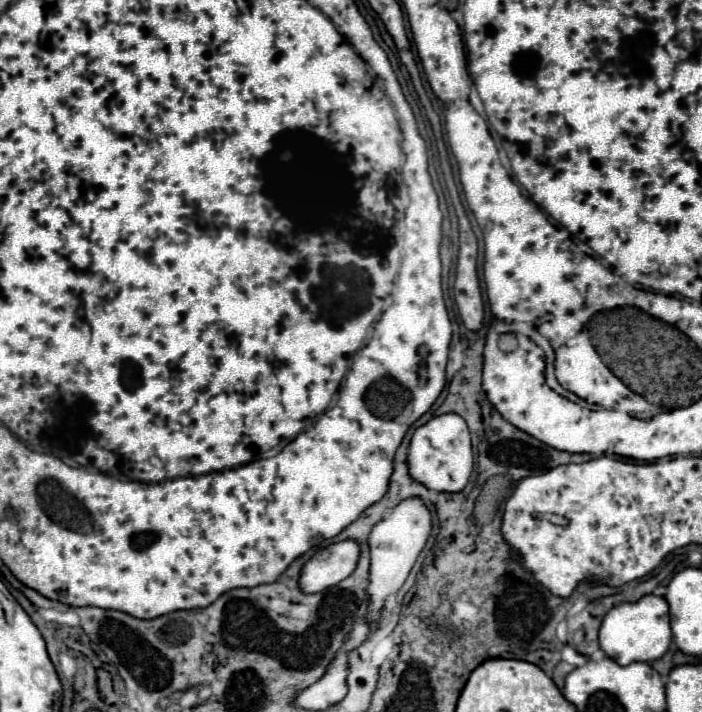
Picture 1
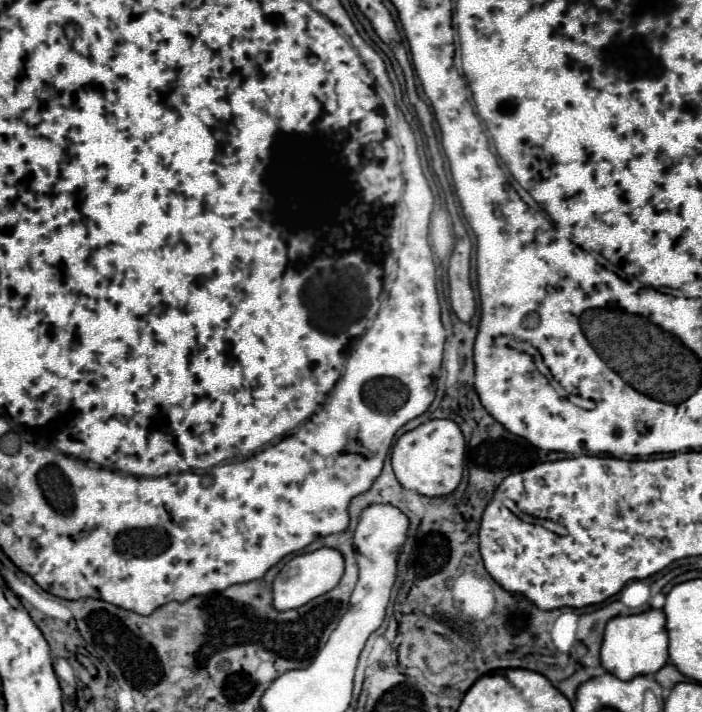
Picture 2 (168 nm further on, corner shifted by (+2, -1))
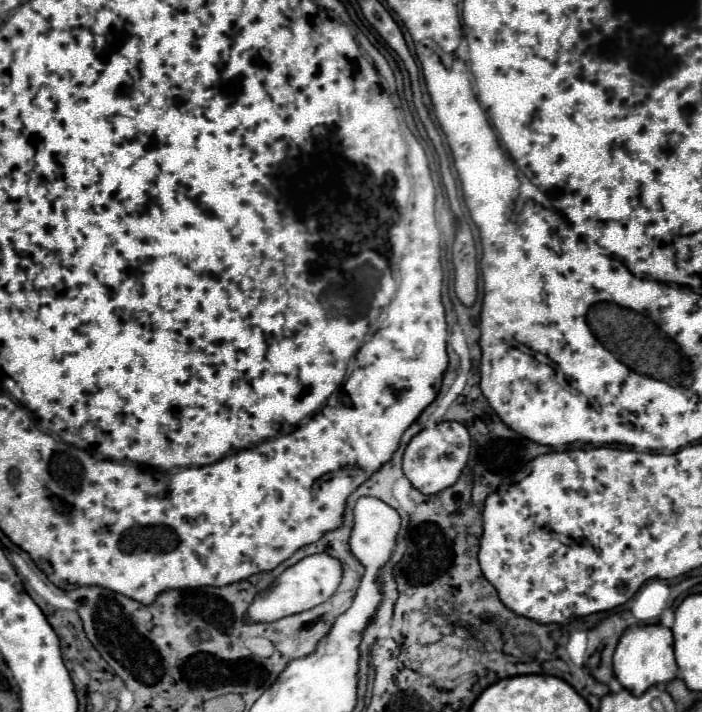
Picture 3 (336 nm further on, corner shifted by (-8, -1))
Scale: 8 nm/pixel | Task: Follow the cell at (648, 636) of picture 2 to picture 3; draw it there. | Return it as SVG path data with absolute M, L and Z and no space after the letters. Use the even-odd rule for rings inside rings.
M638 625L622 633L616 653L614 653L614 675L634 695L642 695L652 685L666 685L678 675L678 665L674 665L674 635L668 627L656 625Z

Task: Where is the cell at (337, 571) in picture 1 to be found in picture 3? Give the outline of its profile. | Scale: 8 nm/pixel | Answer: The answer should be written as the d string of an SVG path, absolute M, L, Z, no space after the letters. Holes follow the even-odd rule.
M316 553L310 557L304 557L296 565L288 567L264 593L256 595L254 603L246 611L246 621L276 621L288 615L296 615L302 611L308 611L322 601L326 601L340 585L342 581L342 563L336 557L330 557L328 553Z

